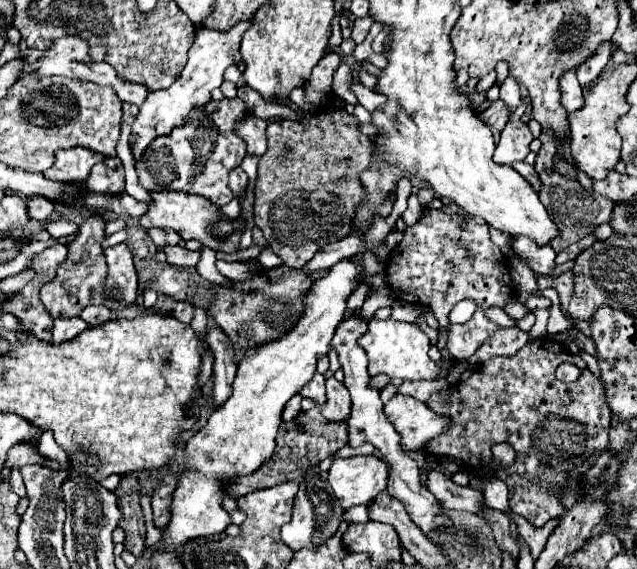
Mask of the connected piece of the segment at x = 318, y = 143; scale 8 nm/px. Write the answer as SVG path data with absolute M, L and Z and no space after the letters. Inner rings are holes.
M345 110L319 112L313 120L301 124L293 120L275 120L267 126L269 148L259 160L259 178L255 186L255 226L261 228L265 240L275 254L291 268L303 268L323 246L349 236L351 214L359 200L367 196L359 182L359 174L371 164L375 136L363 136L363 148L359 152L359 120Z

